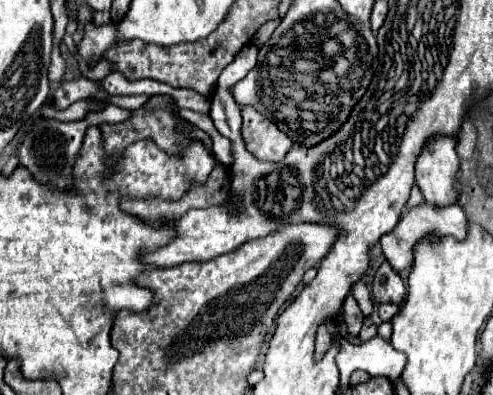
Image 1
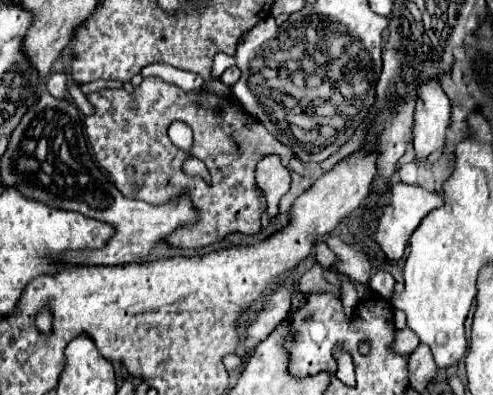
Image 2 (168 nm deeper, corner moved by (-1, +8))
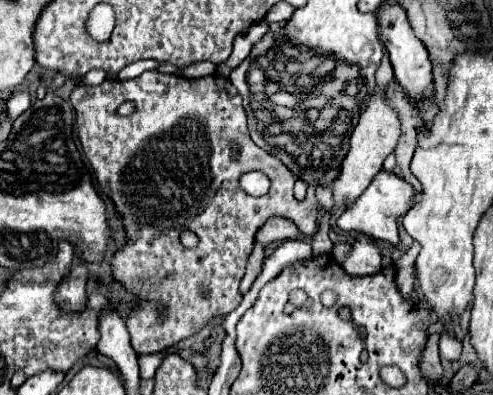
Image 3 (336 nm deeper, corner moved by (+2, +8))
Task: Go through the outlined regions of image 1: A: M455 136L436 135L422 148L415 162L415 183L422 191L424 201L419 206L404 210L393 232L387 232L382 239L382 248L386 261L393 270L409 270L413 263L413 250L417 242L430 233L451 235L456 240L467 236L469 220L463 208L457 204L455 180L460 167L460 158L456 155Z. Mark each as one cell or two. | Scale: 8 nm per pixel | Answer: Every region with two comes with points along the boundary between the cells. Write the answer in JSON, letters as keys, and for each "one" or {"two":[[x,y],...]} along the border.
{"A":{"two":[[424,201],[440,206],[447,203],[455,203]]}}

